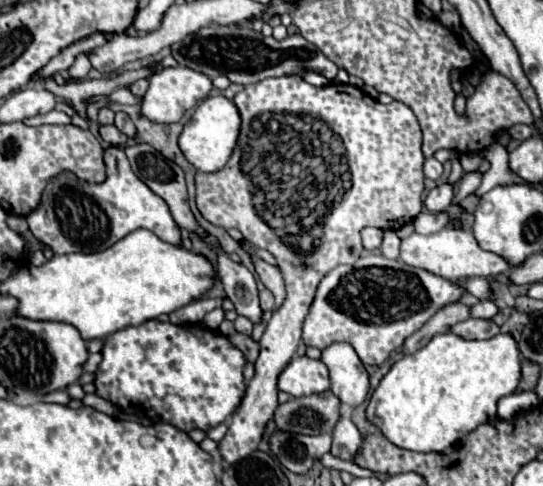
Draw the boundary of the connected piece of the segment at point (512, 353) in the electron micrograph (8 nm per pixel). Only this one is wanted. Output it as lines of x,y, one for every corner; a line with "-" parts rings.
452,332
436,334
424,348
406,354
392,364
388,374
372,392
366,418
398,448
414,452
446,452
468,432
496,418
496,402
516,390
520,380
520,352
510,334
498,334
488,340
464,340

